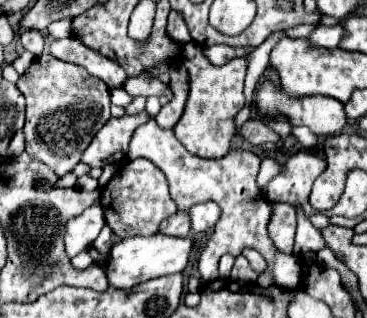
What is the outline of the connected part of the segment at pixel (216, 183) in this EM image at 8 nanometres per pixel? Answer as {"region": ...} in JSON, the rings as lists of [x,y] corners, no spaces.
{"region":[[[149,120],[147,124],[139,126],[137,132],[133,132],[127,156],[131,160],[147,158],[167,176],[171,198],[175,200],[177,208],[191,208],[193,204],[207,200],[213,200],[221,206],[221,220],[217,222],[215,232],[207,242],[207,248],[199,256],[199,272],[203,282],[217,278],[217,262],[223,254],[239,256],[243,248],[255,248],[257,252],[263,254],[267,262],[265,272],[271,274],[277,286],[285,288],[297,286],[301,270],[299,258],[285,256],[283,252],[279,252],[267,232],[267,224],[273,216],[273,204],[265,198],[263,190],[257,186],[257,174],[261,164],[261,158],[257,154],[235,150],[223,158],[199,158],[187,152],[171,130],[165,130],[157,126],[155,120]]]}

